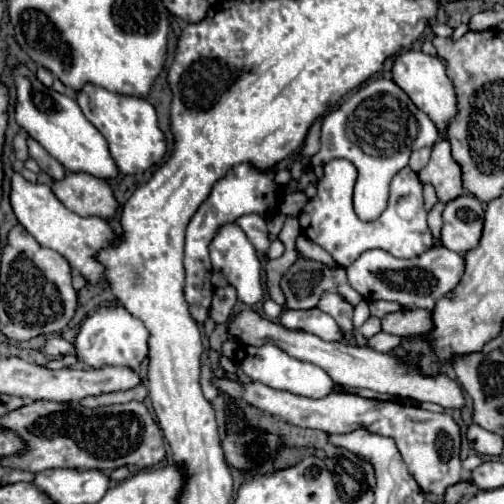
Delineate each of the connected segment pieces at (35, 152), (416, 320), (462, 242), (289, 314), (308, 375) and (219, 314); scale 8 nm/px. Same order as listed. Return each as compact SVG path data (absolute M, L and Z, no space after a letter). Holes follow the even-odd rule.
M27 139L27 145L29 145L29 155L37 161L37 165L53 179L53 181L59 181L59 179L63 179L63 175L65 175L65 169L63 169L63 165L57 161L57 159L53 159L35 139Z
M403 309L383 317L383 331L393 335L413 335L433 331L429 309Z
M465 193L449 201L443 211L443 245L461 255L475 249L483 233L483 215L483 203L475 195Z
M319 309L309 311L283 311L279 317L279 323L287 329L301 329L307 333L313 333L321 337L323 341L341 341L343 333L335 319Z
M271 343L263 345L263 347L243 345L241 349L237 353L237 361L239 361L241 369L253 381L265 383L267 387L273 387L273 389L281 389L281 391L289 391L289 393L295 393L295 395L301 395L301 397L309 397L309 399L321 399L323 395L329 395L329 393L335 391L333 379L321 367L317 367L313 363L293 359L285 351L281 351L279 347L275 347ZM241 349L255 349L255 351L241 351Z
M231 285L223 287L223 289L215 289L213 295L213 303L211 303L211 319L215 323L225 323L233 311L233 305L237 303L237 293Z

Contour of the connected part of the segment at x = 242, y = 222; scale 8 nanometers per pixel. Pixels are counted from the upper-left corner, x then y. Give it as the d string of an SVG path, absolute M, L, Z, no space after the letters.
M243 215L237 219L237 225L243 229L243 233L247 235L247 239L253 243L253 247L257 249L257 255L261 261L267 259L267 251L269 251L269 231L265 225L265 219L261 219L259 215Z

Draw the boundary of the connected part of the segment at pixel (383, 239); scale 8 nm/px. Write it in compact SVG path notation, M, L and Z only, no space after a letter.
M333 159L323 167L323 177L319 179L315 199L311 199L299 215L303 235L313 239L327 253L331 253L337 265L349 267L363 251L369 249L383 249L393 257L413 259L435 247L437 239L431 235L431 229L427 225L427 211L423 207L423 195L421 195L423 185L419 183L415 171L403 167L403 171L399 171L393 177L389 205L381 213L381 217L371 223L361 221L353 213L351 193L355 179L357 179L357 169L347 159Z

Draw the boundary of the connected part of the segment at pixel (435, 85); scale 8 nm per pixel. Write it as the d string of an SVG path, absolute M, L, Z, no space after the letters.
M405 51L393 61L393 81L411 97L411 101L429 115L435 127L445 133L451 119L457 115L457 99L453 91L453 83L447 77L445 63L439 57L425 55L423 51Z

